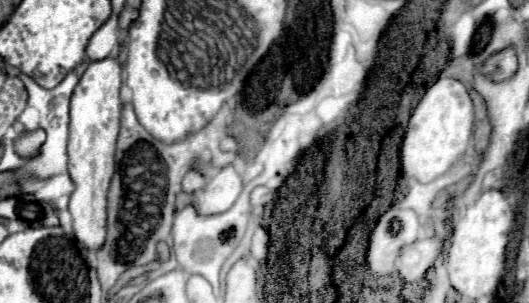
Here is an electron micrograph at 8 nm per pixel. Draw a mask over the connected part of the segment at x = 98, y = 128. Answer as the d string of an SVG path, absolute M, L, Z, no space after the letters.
M106 58L100 62L90 62L88 70L82 74L78 86L72 92L70 98L70 142L68 142L68 172L74 182L74 192L70 196L70 214L74 222L74 234L76 240L84 244L84 248L96 252L106 242L106 194L108 186L114 174L114 154L116 154L116 142L120 132L120 112L122 112L122 100L120 100L120 84L122 84L122 66L118 58Z

